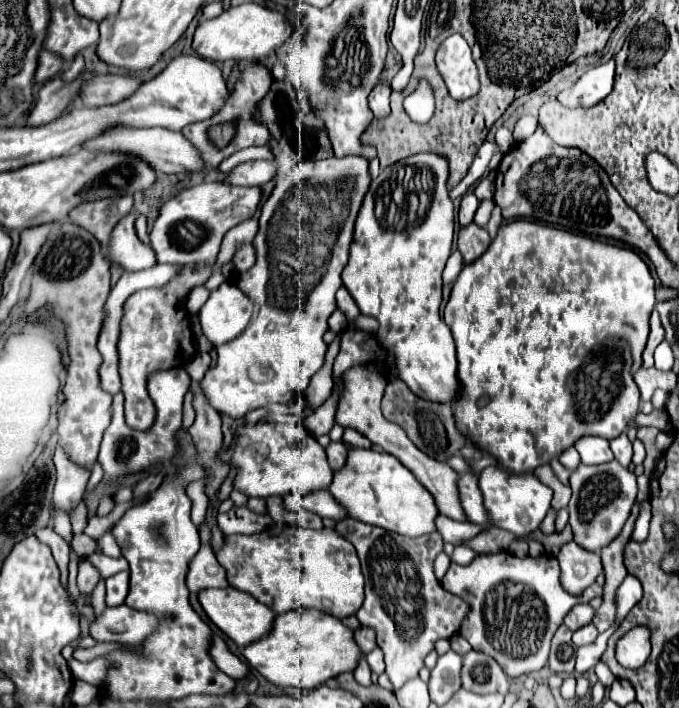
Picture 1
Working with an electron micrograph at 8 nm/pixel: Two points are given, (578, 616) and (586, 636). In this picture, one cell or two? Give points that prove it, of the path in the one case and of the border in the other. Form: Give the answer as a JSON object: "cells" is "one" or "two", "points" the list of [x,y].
{"cells":"two","points":[[574,632],[577,631],[577,629],[582,629],[585,625],[593,624]]}

